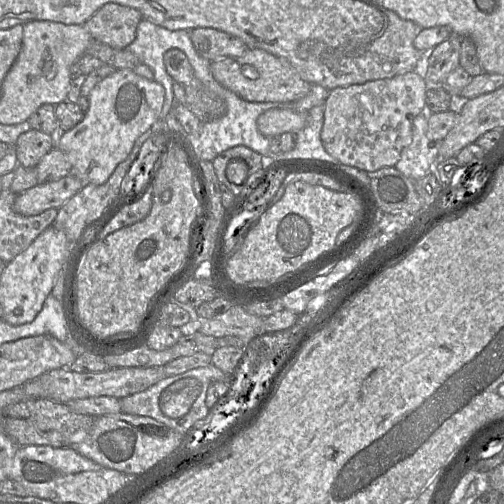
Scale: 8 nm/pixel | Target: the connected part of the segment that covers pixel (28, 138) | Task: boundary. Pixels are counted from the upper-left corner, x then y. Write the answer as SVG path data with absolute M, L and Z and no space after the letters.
M33 128L22 133L14 144L18 165L36 167L41 158L55 147L55 137Z

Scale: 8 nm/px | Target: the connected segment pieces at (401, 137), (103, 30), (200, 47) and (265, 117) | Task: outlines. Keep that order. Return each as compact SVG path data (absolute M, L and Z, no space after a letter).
M415 71L331 90L324 102L324 122L321 130L321 141L325 150L341 164L368 173L382 167L394 166L398 162L402 150L411 141L413 120L421 113L427 112L426 91L425 79Z
M106 3L83 26L95 41L114 49L125 49L135 40L142 19L141 12L135 8Z
M195 28L188 31L197 53L211 62L239 57L248 50L241 39L214 28Z
M273 108L263 112L257 119L257 128L268 138L277 138L281 134L298 133L307 121L306 113L298 113L290 109Z

